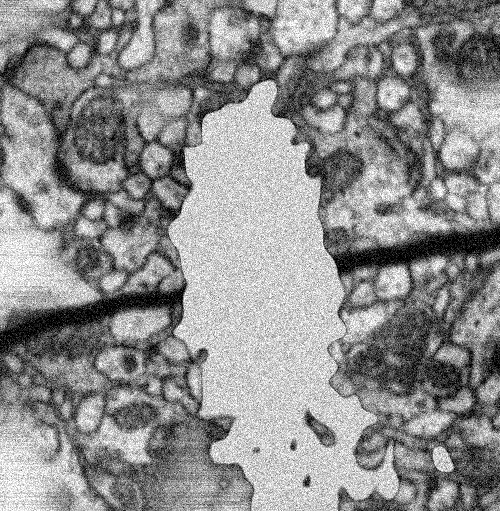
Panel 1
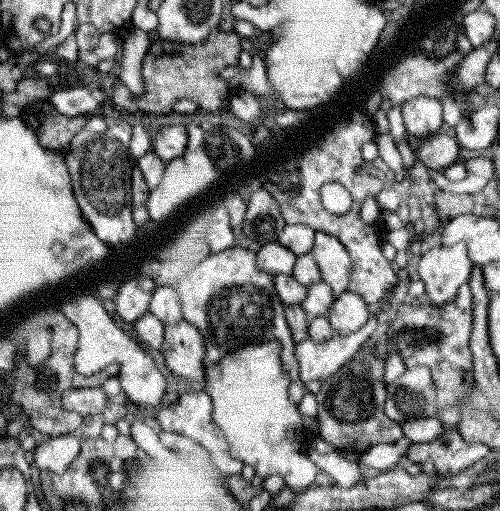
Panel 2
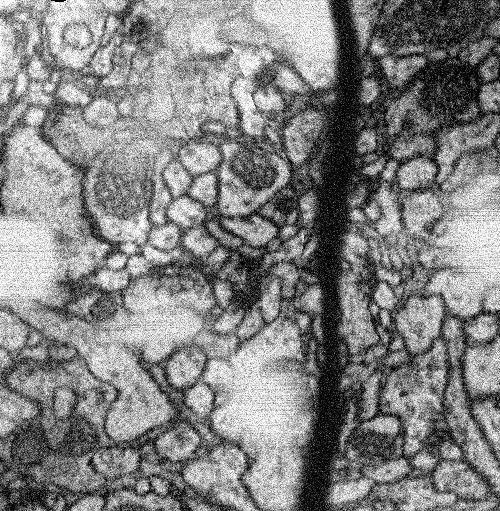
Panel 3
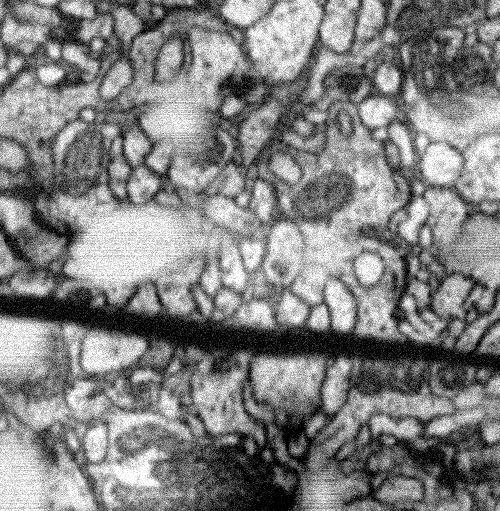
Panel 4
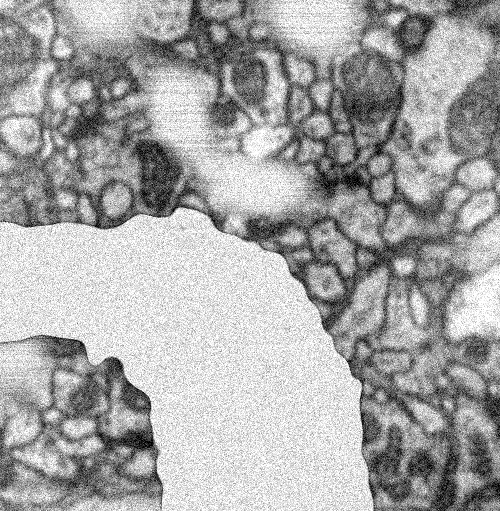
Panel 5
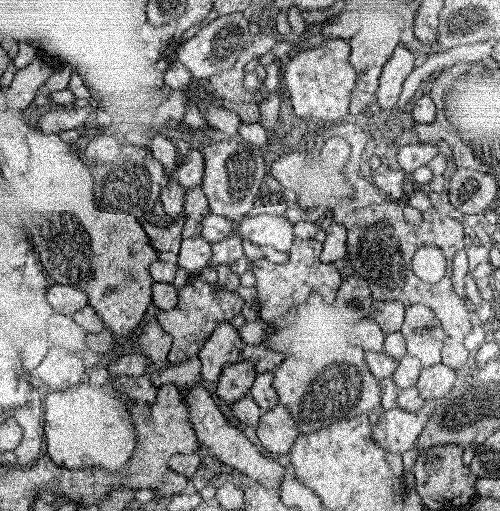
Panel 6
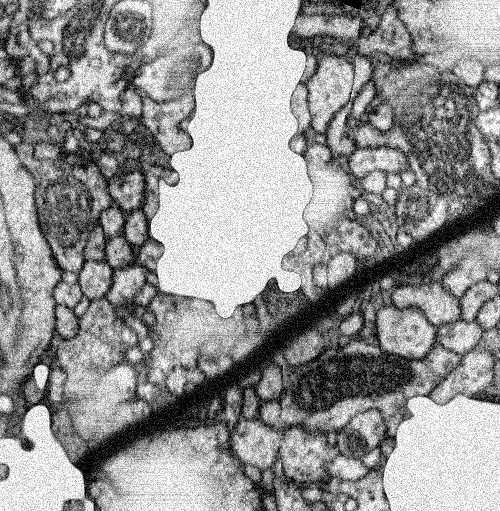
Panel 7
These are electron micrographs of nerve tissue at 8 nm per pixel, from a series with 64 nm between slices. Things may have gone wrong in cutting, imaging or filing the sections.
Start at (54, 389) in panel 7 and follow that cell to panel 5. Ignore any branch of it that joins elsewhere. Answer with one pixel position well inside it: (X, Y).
(402, 224)

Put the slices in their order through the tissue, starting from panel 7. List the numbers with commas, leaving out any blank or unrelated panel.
7, 6, 5, 2, 3, 1, 4

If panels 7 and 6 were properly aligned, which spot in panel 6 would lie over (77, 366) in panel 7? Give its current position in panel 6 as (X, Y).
(178, 336)

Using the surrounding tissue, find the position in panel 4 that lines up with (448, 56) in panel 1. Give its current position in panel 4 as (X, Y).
(431, 69)

